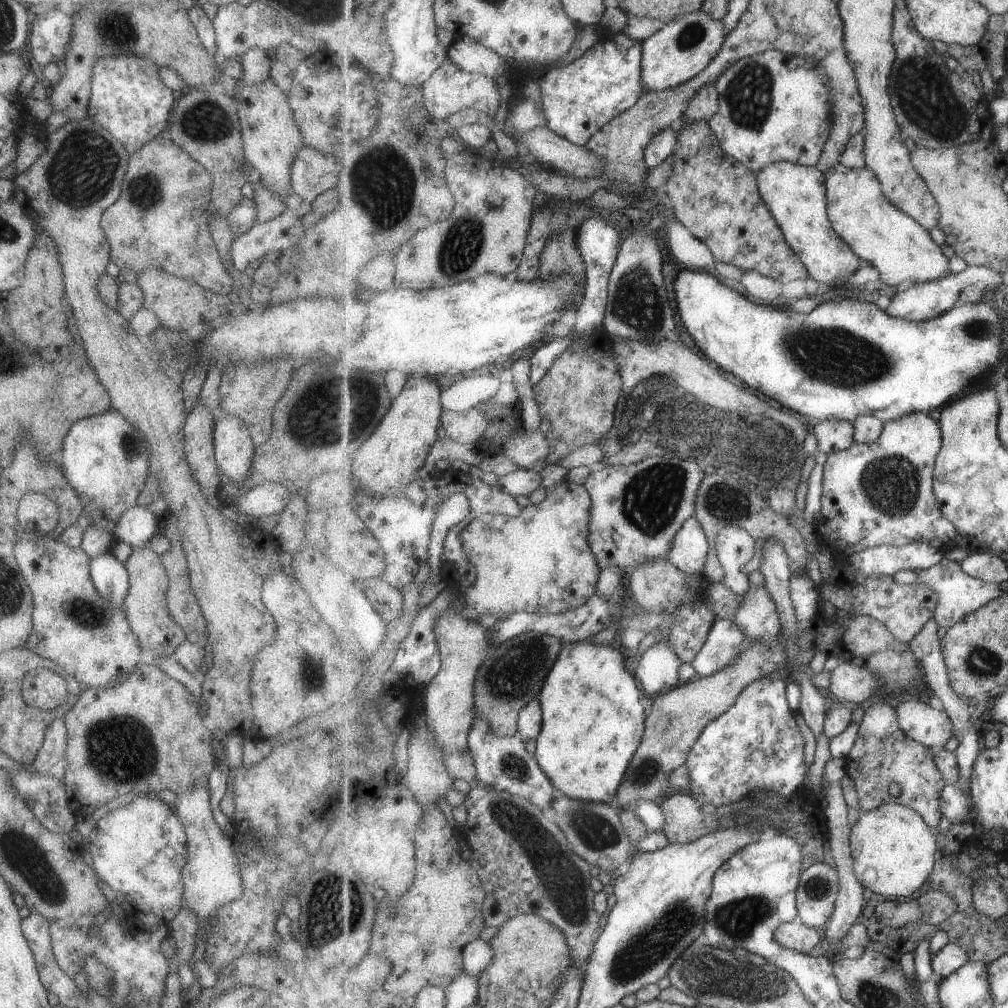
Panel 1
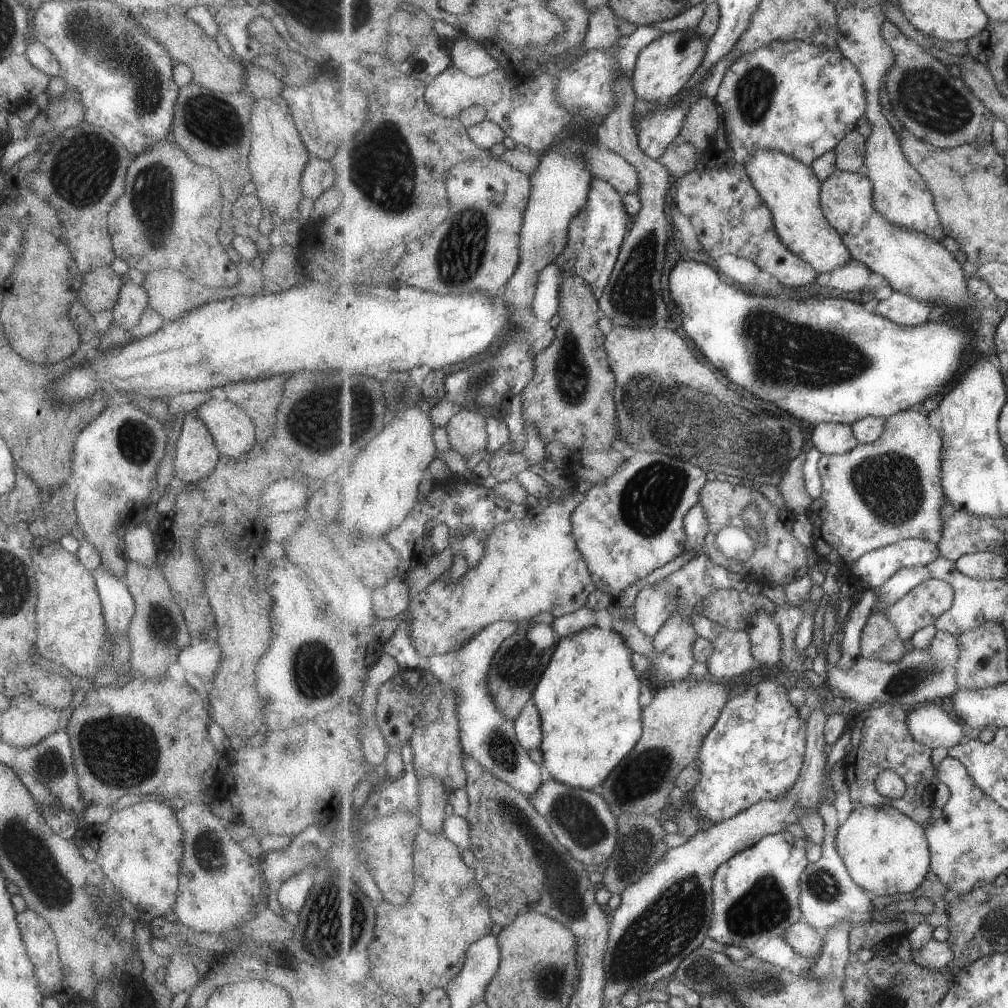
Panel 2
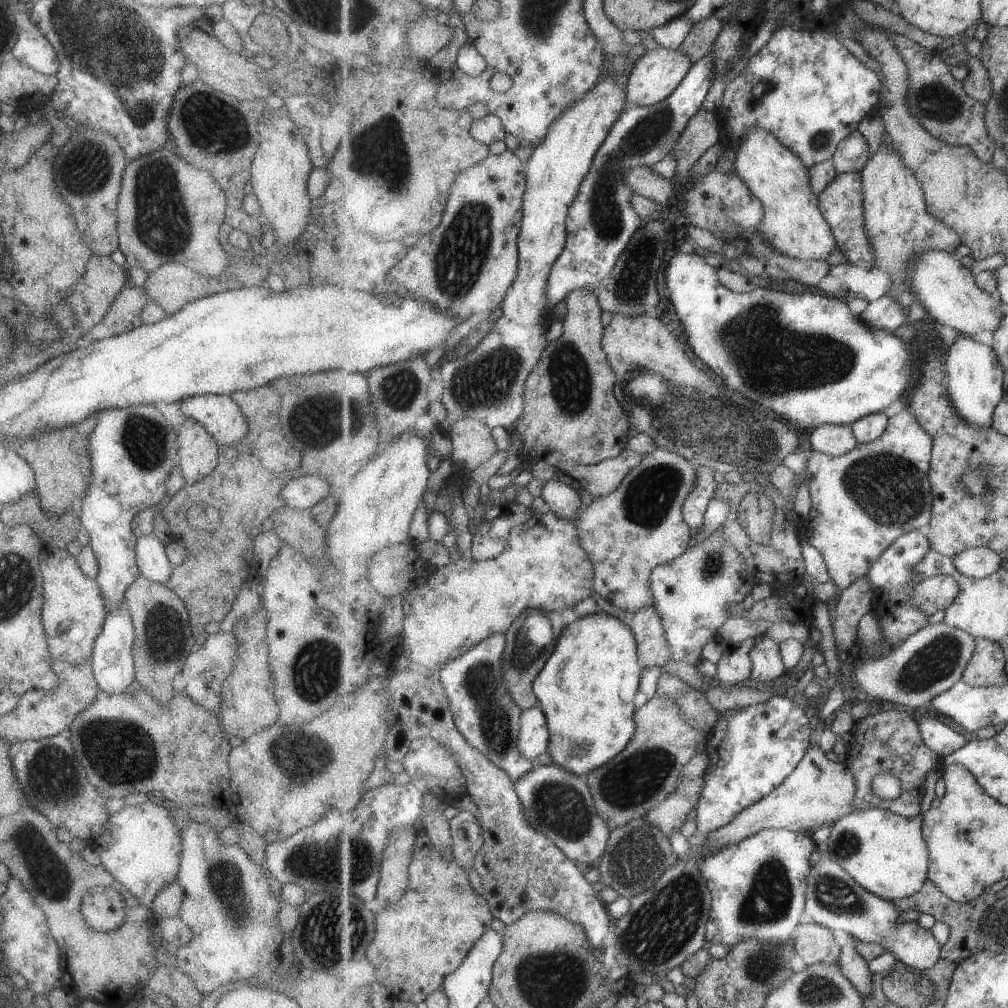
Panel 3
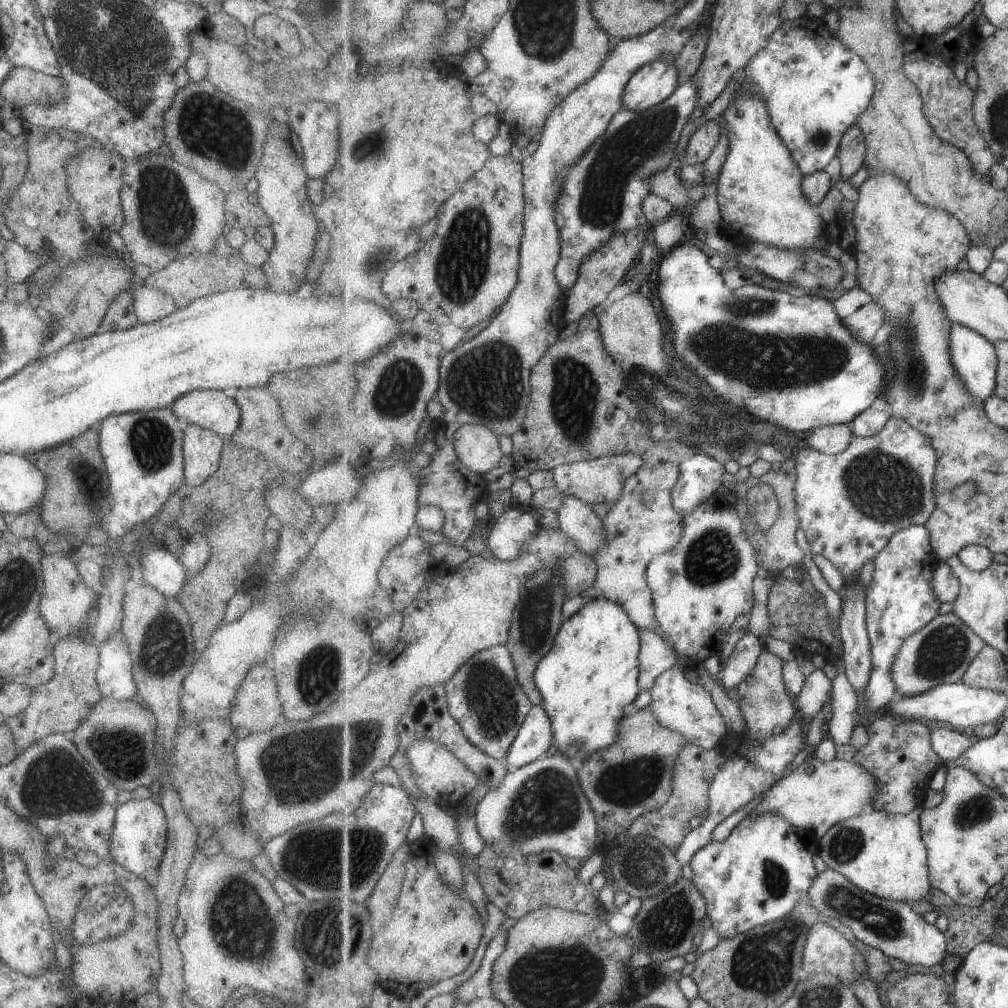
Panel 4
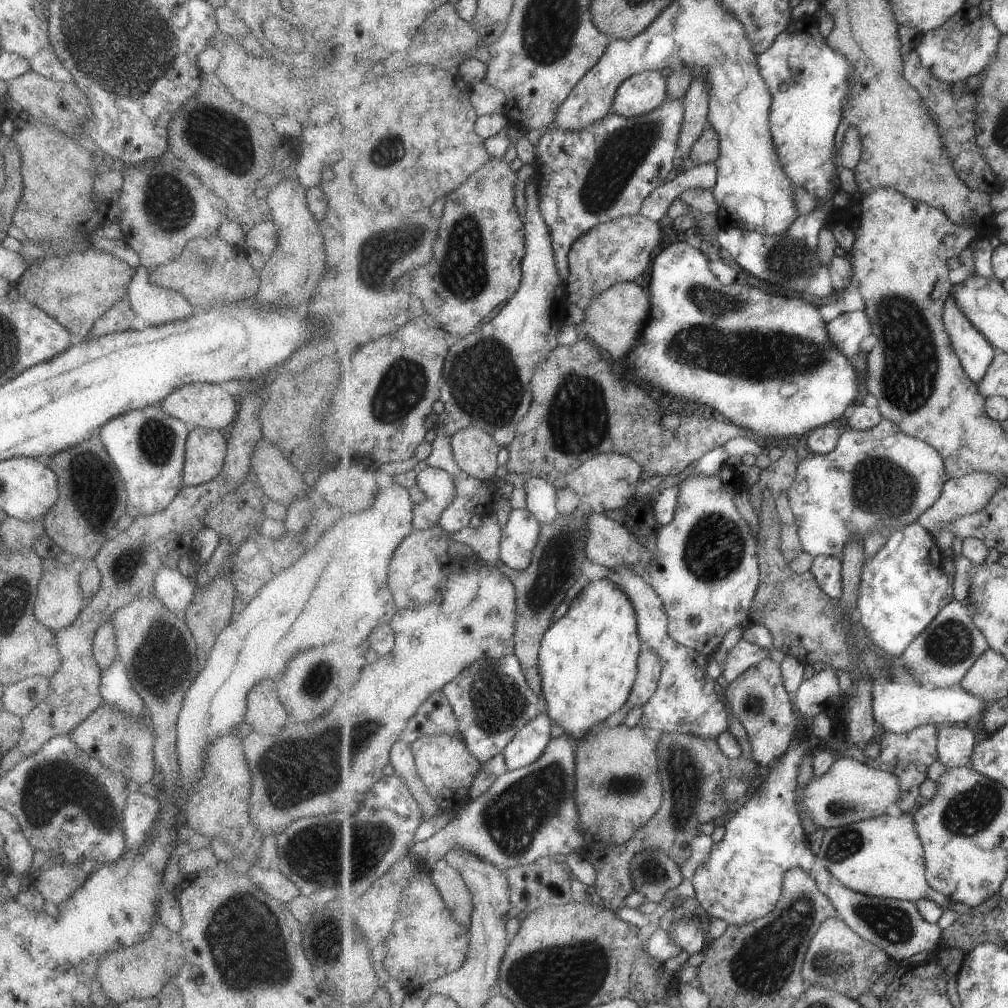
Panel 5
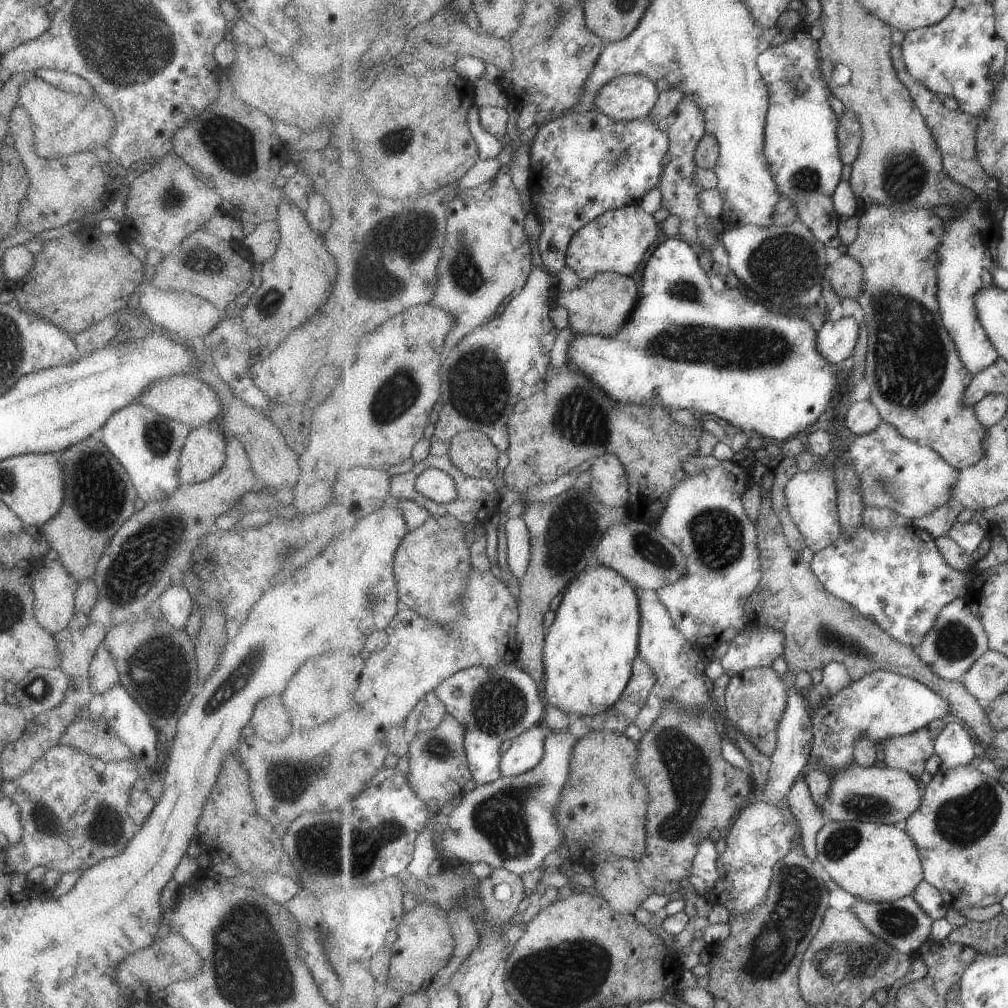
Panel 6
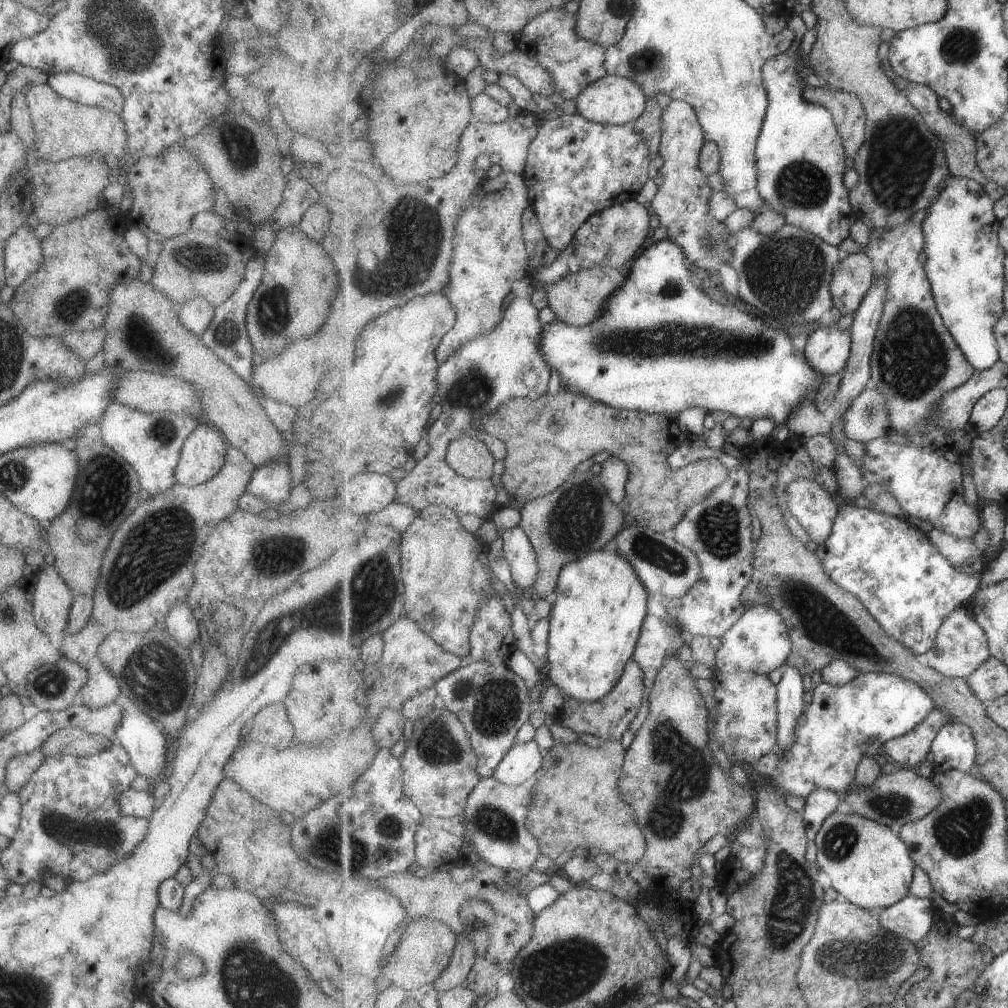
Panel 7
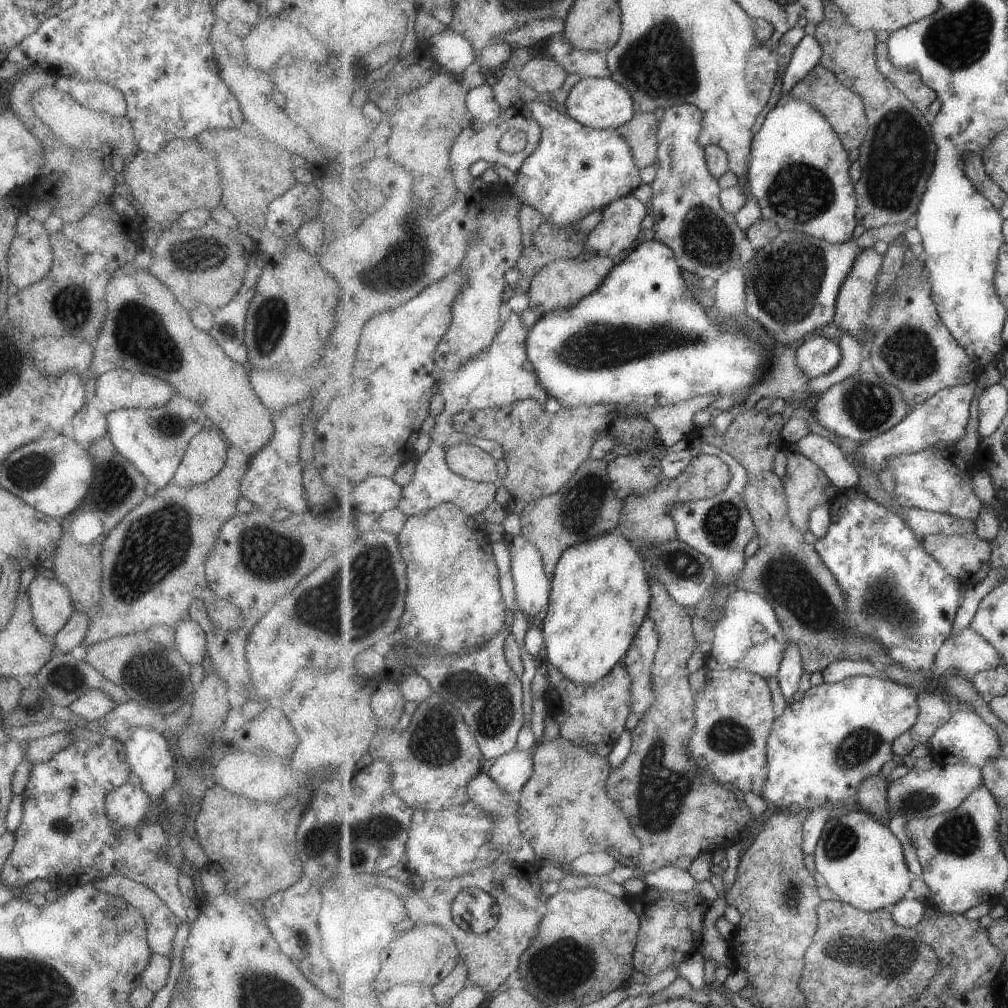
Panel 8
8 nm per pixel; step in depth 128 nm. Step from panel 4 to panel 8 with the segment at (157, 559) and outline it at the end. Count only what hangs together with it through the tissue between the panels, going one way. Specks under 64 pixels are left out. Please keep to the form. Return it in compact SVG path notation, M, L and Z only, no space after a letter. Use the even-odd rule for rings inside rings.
M190 618L181 620L173 629L175 649L181 654L181 658L189 666L201 664L203 657L207 656L207 642L201 627Z

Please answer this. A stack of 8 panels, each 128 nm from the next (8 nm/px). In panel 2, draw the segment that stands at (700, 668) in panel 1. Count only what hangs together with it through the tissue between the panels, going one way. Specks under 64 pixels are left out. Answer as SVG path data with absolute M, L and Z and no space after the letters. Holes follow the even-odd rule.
M723 629L712 642L714 650L707 665L707 676L717 681L735 679L758 664L752 652L752 639L745 629Z

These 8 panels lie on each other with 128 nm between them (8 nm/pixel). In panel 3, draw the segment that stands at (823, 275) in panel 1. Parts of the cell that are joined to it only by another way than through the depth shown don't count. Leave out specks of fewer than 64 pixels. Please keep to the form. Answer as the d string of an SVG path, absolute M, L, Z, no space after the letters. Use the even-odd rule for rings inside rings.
M751 128L739 144L733 168L765 206L765 218L759 232L767 244L785 256L805 260L829 260L829 256L839 249L833 227L821 210L820 195L813 192L810 168L791 148L781 144L775 134L763 128Z

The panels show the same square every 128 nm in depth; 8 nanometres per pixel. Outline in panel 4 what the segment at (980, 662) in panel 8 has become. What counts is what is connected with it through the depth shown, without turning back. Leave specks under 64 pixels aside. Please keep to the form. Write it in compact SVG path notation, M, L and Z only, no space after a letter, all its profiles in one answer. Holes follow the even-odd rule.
M954 611L937 616L927 626L907 638L901 646L892 672L897 694L917 696L935 686L961 681L985 645L985 640L972 631Z

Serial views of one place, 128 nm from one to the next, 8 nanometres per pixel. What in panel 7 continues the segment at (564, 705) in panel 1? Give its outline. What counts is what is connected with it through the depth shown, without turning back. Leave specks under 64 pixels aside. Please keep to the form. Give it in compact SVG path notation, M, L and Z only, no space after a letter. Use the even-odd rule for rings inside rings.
M605 548L601 551L593 552L589 557L586 557L583 561L578 561L569 564L560 575L559 586L555 591L553 597L552 610L549 614L551 618L550 623L550 638L548 641L548 654L547 654L547 666L544 673L544 679L548 683L555 685L562 695L573 698L578 702L593 703L601 701L604 697L607 697L624 678L624 673L628 663L633 660L639 641L639 634L642 632L644 621L646 620L647 614L647 590L643 582L638 578L636 571L633 566L624 560L620 555L617 555L613 548Z

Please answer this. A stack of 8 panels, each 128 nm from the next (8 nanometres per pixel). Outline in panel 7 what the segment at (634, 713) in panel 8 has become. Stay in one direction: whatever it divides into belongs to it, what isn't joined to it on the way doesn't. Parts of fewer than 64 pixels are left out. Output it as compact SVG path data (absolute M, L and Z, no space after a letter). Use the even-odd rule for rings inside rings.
M649 612L646 620L644 621L644 626L642 627L641 632L641 641L638 643L635 655L633 659L640 664L641 667L644 668L644 672L646 673L646 688L644 693L644 706L640 711L640 714L637 716L637 719L632 723L632 726L629 728L633 733L637 734L639 730L645 725L645 722L648 720L650 709L651 709L651 692L653 686L656 684L658 675L662 672L666 661L672 656L676 655L681 661L685 661L687 664L687 668L689 671L693 668L693 664L696 663L696 659L691 653L689 638L684 636L682 630L675 622L667 622L661 618L661 616L657 616L657 614L653 614L653 612Z

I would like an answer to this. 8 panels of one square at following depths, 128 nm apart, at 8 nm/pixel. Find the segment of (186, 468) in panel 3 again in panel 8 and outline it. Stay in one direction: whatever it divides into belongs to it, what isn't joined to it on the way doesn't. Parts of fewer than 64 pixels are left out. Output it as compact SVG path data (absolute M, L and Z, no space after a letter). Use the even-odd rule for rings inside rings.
M204 426L189 440L171 482L186 489L207 482L225 466L227 447L215 426Z

